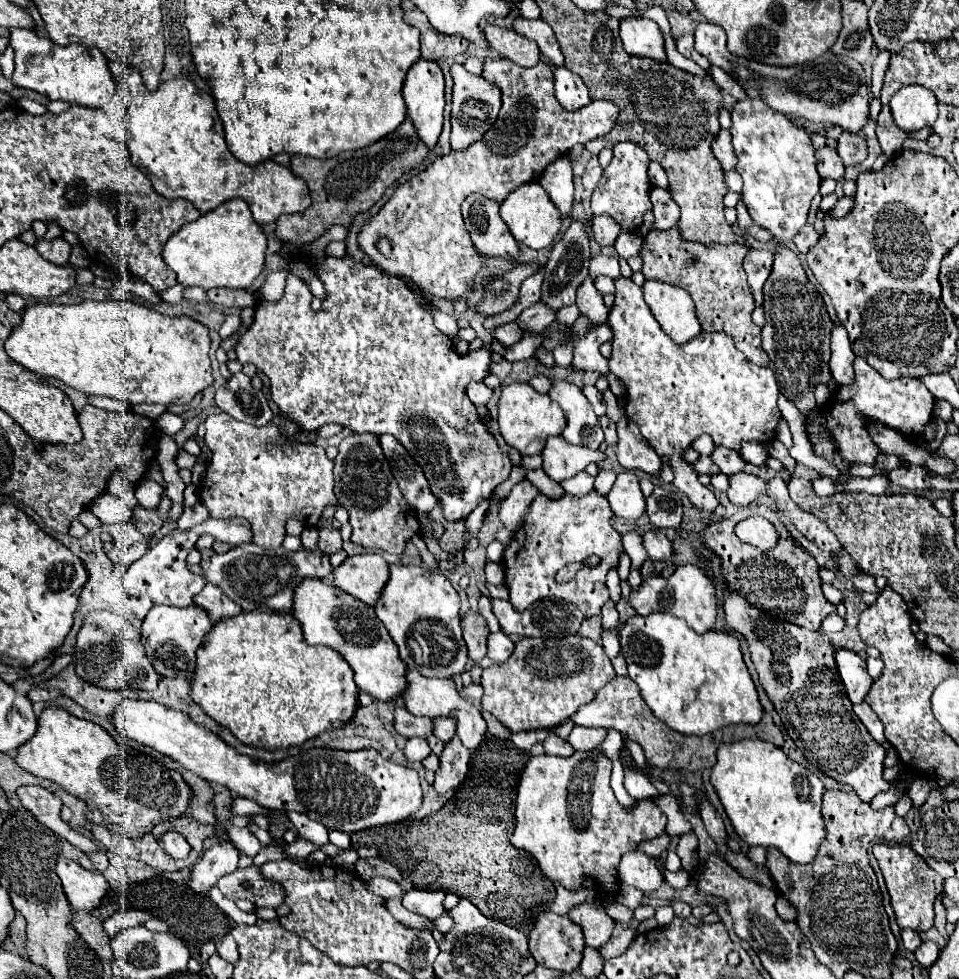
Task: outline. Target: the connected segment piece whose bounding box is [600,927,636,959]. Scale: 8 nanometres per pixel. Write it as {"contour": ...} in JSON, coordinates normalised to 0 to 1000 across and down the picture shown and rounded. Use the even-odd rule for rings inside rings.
{"contour":[[[659,947],[651,949],[647,957],[638,959],[638,961],[634,961],[634,963],[630,965],[630,969],[626,971],[628,980],[636,980],[636,978],[640,978],[640,975],[649,975],[649,973],[657,967],[657,963],[661,961],[661,957],[663,957],[663,949],[659,949]]]}

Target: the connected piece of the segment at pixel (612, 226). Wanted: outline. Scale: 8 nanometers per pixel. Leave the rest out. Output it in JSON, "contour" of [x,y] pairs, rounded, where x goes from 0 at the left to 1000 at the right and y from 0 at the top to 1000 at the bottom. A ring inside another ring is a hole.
{"contour":[[[626,220],[626,222],[617,224],[617,240],[624,250],[628,250],[628,252],[640,250],[644,238],[647,238],[647,230],[638,222]]]}

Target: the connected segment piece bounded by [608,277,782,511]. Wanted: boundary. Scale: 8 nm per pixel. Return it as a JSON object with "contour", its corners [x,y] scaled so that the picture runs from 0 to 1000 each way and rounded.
{"contour":[[[655,283],[640,285],[642,291],[642,307],[636,316],[634,328],[640,338],[638,363],[636,363],[636,379],[651,389],[653,393],[653,424],[667,436],[667,442],[678,453],[678,457],[686,463],[686,467],[694,467],[703,481],[703,497],[717,506],[717,510],[728,520],[745,522],[749,516],[747,506],[736,499],[728,491],[728,483],[722,473],[713,469],[715,459],[722,457],[722,450],[734,442],[738,442],[747,455],[757,455],[765,461],[772,461],[774,450],[792,450],[803,453],[809,446],[809,434],[815,428],[813,418],[809,414],[811,408],[811,391],[803,377],[790,375],[778,369],[778,363],[765,354],[765,348],[757,340],[730,340],[724,348],[715,352],[707,352],[690,340],[690,334],[678,320],[669,295],[659,289]]]}

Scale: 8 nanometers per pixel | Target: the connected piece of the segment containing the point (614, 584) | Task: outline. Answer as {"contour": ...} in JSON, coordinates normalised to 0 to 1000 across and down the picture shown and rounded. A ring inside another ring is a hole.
{"contour":[[[638,579],[634,583],[634,593],[632,593],[634,602],[636,602],[636,614],[644,616],[647,614],[647,589],[644,589],[644,579]]]}

